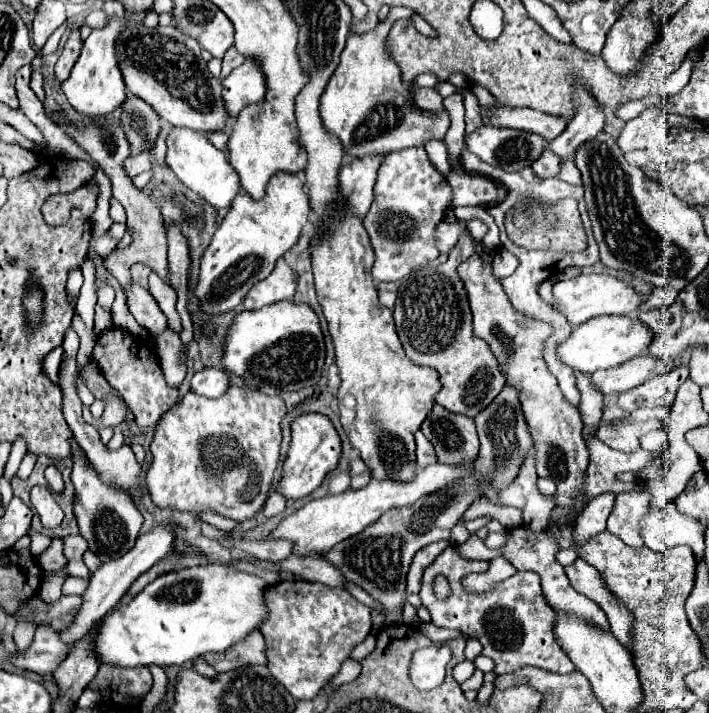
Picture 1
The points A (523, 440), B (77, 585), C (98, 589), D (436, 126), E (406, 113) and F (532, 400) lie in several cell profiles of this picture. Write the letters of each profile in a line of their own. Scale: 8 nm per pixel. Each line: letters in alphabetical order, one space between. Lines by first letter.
A
B
C
D E
F

